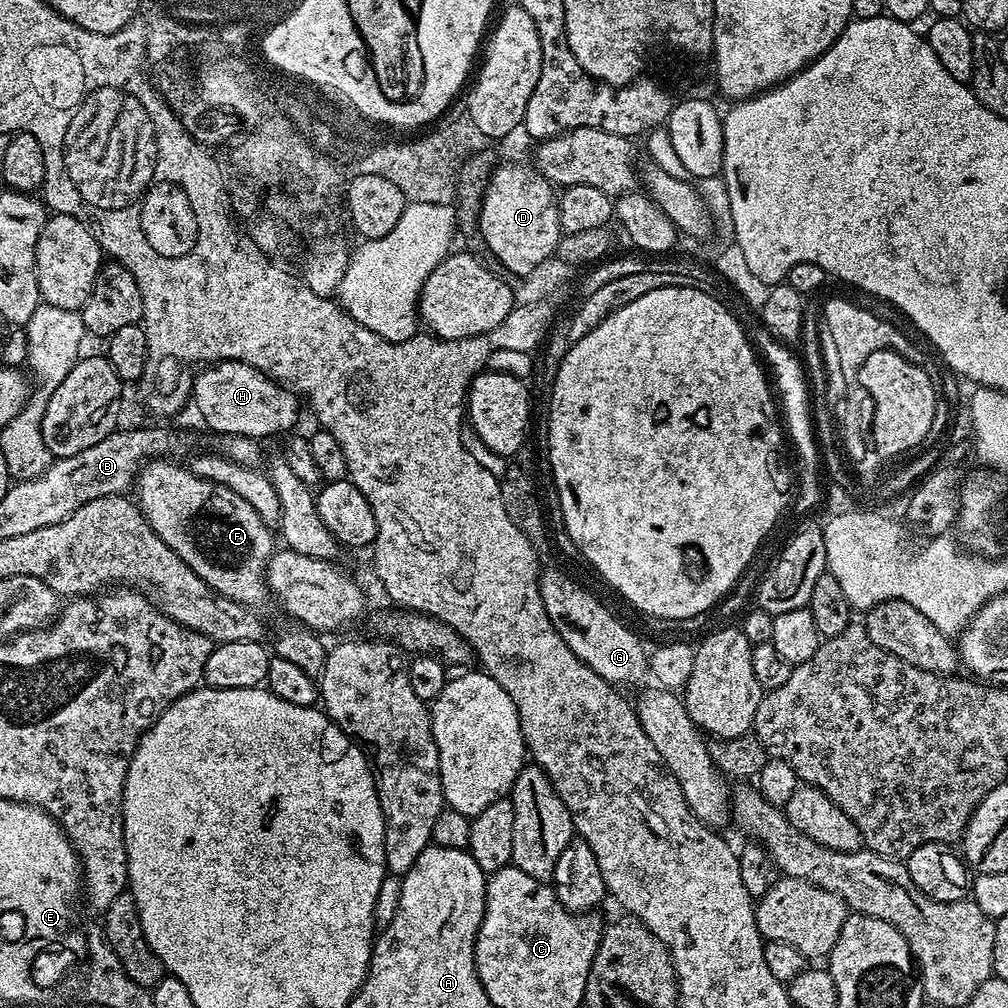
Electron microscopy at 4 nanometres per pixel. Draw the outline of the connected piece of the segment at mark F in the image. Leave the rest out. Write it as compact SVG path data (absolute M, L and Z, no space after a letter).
M168 458L147 461L134 484L135 499L154 534L220 595L259 609L259 604L270 596L266 569L274 551L273 529L234 490L198 478L191 467L172 463L176 462Z

